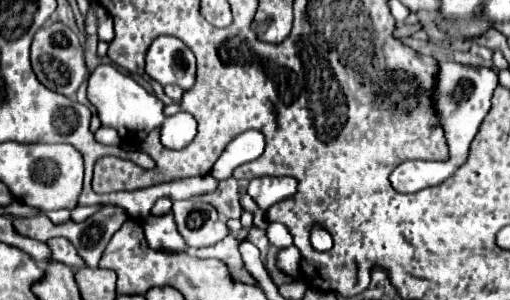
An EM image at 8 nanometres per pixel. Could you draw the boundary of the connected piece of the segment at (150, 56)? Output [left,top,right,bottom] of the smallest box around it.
[146,36,196,90]

